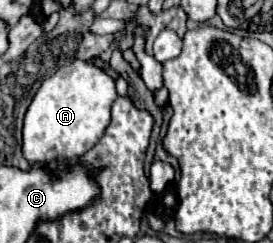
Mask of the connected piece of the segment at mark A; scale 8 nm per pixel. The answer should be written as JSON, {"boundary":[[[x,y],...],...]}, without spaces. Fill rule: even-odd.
{"boundary":[[[72,61],[42,81],[24,115],[22,155],[30,163],[74,159],[92,149],[110,125],[110,107],[116,99],[114,79],[88,61]]]}

